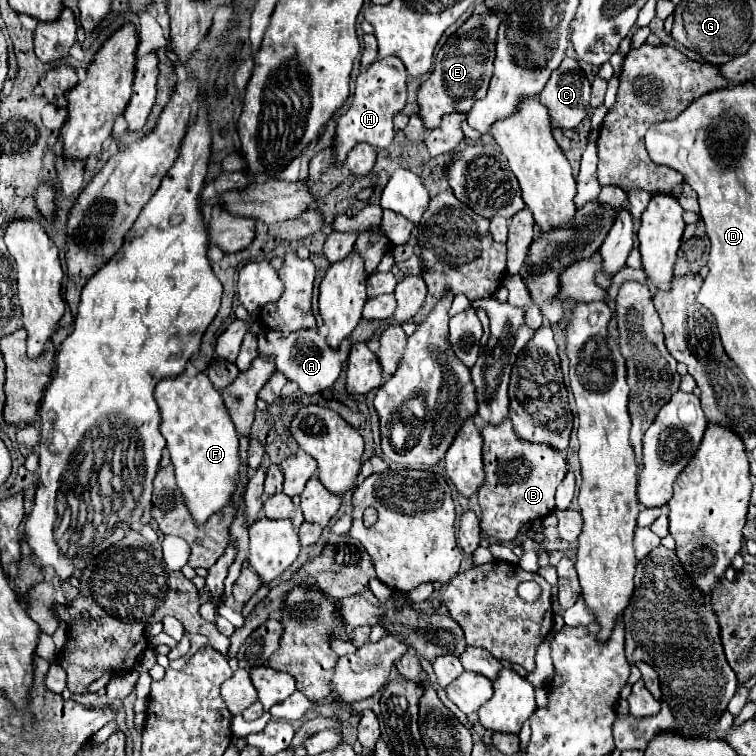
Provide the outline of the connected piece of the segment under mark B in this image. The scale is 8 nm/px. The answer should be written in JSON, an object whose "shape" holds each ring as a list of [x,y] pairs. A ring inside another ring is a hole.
{"shape":[[[504,420],[500,426],[486,426],[482,438],[486,474],[484,486],[478,490],[482,536],[510,544],[524,524],[544,518],[554,510],[554,492],[566,474],[566,458],[546,444],[528,444],[520,440],[510,420]]]}

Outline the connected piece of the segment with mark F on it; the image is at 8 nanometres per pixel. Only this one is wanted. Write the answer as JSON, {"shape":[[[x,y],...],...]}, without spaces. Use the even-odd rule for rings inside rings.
{"shape":[[[180,374],[156,386],[156,400],[162,408],[160,432],[168,442],[170,460],[176,472],[176,486],[196,526],[204,526],[212,514],[226,508],[236,494],[240,480],[238,434],[218,390],[206,374],[194,378]]]}

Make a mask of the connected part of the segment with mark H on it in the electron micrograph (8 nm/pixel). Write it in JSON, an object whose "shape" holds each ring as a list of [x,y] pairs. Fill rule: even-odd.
{"shape":[[[384,58],[376,60],[370,64],[368,70],[364,70],[356,78],[356,90],[350,108],[346,114],[342,114],[336,120],[336,136],[334,136],[334,166],[340,166],[346,162],[348,152],[360,144],[366,142],[378,150],[388,148],[394,138],[394,126],[392,126],[392,116],[398,114],[404,104],[406,104],[406,68],[400,58]]]}

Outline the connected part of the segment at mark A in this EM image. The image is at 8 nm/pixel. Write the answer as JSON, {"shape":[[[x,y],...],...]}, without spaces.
{"shape":[[[316,328],[298,330],[286,338],[282,338],[278,332],[262,330],[258,334],[258,346],[260,346],[262,356],[274,356],[276,370],[280,370],[288,380],[296,382],[304,394],[316,394],[316,392],[326,390],[328,386],[332,386],[336,382],[336,378],[340,376],[342,362],[350,354],[348,342],[342,342],[340,350],[332,350]]]}

